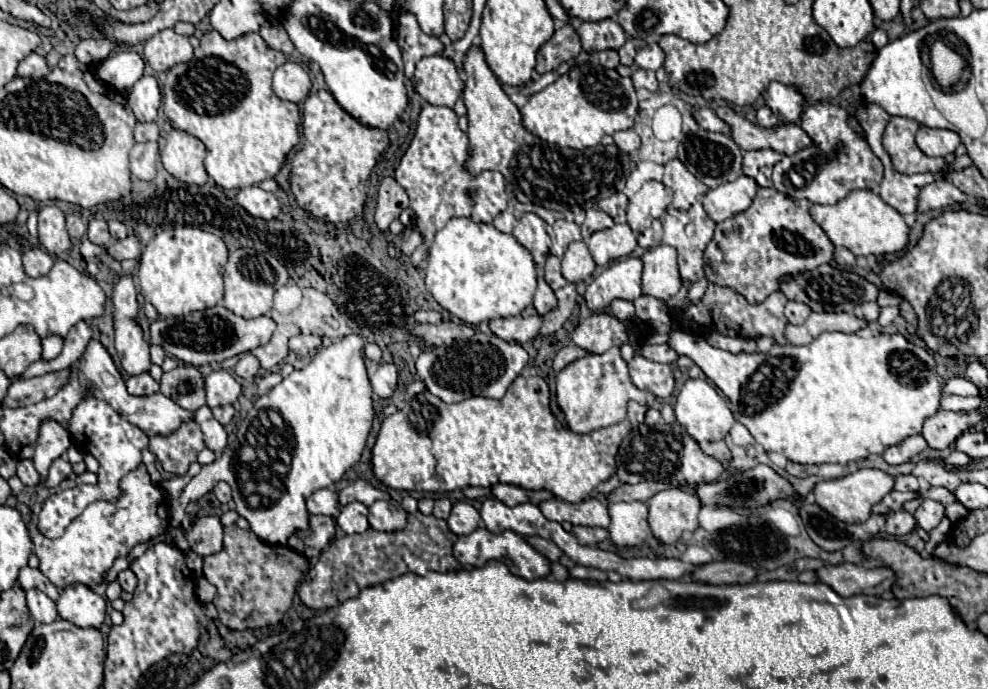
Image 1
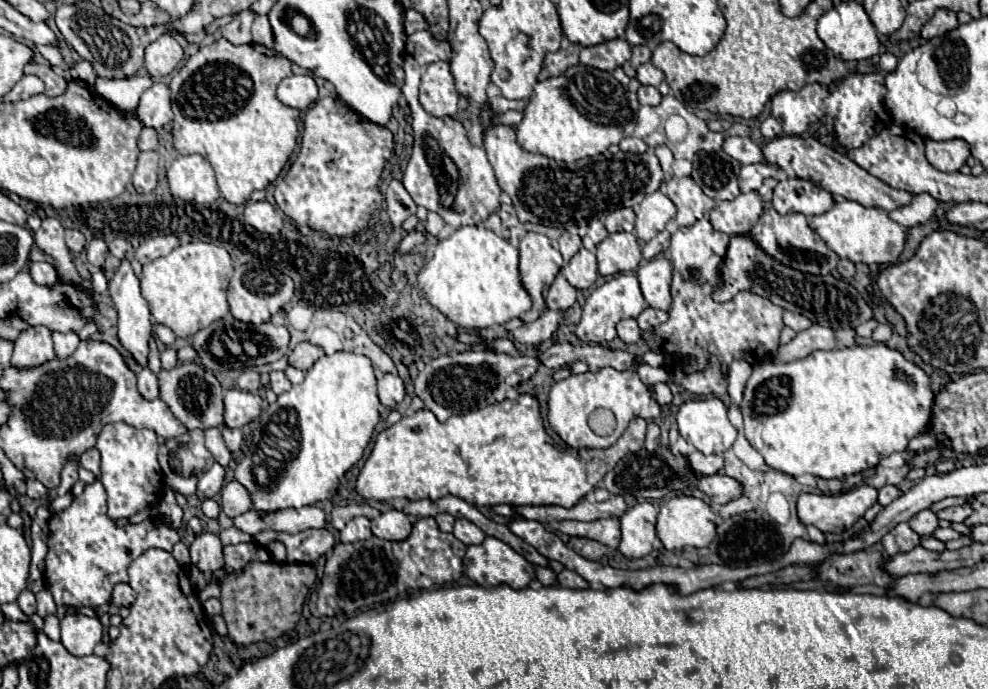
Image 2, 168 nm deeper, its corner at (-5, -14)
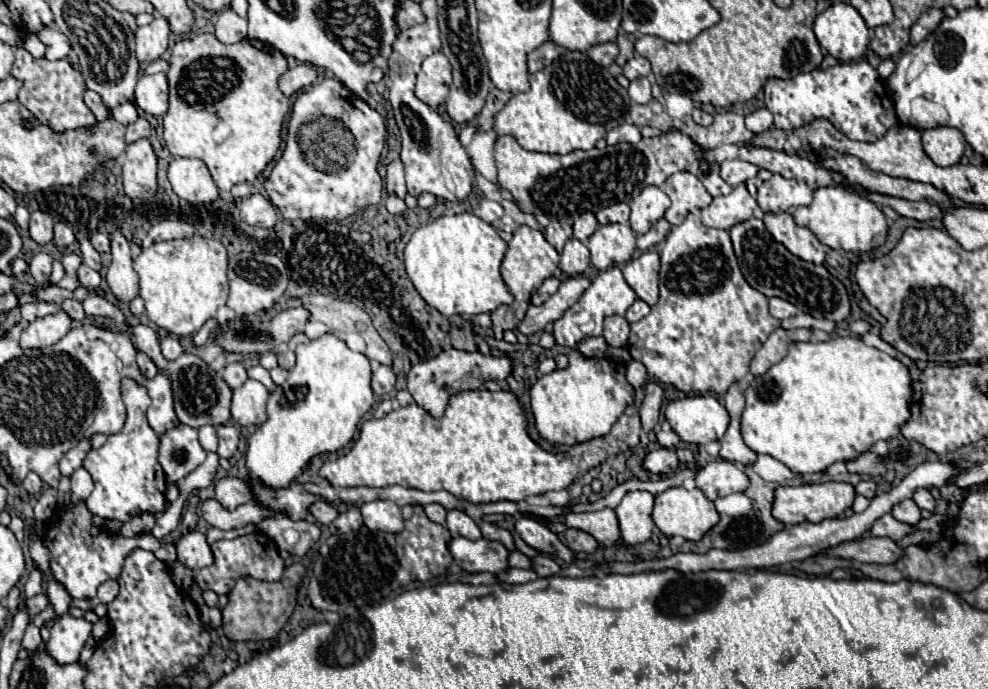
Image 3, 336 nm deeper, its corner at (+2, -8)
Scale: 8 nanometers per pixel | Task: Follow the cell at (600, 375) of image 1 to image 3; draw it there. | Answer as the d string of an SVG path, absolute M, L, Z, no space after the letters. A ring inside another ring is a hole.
M577 349L569 351L569 367L555 369L553 373L541 375L537 383L531 387L529 397L531 397L531 411L535 417L535 427L539 435L553 445L577 445L577 443L609 433L611 425L625 411L625 405L635 403L635 391L625 379L625 365L609 361L607 357L591 359L591 357L581 355Z

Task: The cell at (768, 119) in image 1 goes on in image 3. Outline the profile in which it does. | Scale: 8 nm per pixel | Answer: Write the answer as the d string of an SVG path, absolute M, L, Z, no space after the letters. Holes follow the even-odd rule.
M757 109L755 113L745 117L745 125L749 131L753 131L757 135L773 125L773 115L769 113L769 109Z

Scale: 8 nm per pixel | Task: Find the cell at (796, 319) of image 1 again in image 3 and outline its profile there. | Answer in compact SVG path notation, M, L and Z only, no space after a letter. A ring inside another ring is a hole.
M771 297L769 299L769 313L773 317L777 317L777 319L787 319L787 317L797 315L799 309L793 303L789 303L789 301L781 299L781 297Z

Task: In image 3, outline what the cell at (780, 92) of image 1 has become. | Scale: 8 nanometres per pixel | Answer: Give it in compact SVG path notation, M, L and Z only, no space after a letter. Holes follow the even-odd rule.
M867 61L841 63L827 69L817 68L809 73L799 73L793 79L767 79L765 105L775 117L777 129L797 129L815 119L829 119L841 133L857 141L877 141L895 123L897 115L889 115L889 95L885 81Z

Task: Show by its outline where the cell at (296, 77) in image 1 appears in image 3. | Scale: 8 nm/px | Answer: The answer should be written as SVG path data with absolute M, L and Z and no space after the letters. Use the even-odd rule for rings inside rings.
M303 63L303 65L297 65L297 67L293 67L293 69L289 69L287 73L281 75L279 89L281 89L287 97L291 97L291 95L297 93L299 89L309 87L309 85L313 85L315 81L317 81L317 71L315 71L311 65Z

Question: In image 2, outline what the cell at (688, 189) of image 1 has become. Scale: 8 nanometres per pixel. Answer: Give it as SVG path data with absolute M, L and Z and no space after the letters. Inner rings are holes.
M690 177L670 179L666 195L678 207L678 215L676 215L678 225L694 225L716 205L716 201L706 197L704 191Z

